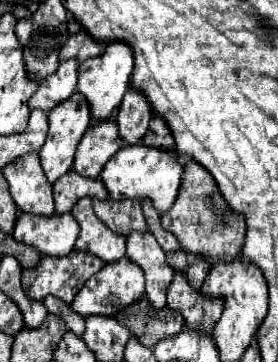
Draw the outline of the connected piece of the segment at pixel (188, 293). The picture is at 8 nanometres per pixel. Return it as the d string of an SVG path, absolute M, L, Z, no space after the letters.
M176 273L168 289L168 307L178 311L186 325L200 327L212 333L214 321L218 321L224 305L220 297L206 297L202 289L192 287L186 273Z

